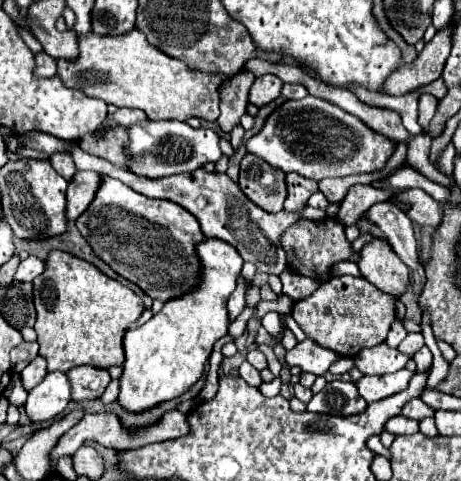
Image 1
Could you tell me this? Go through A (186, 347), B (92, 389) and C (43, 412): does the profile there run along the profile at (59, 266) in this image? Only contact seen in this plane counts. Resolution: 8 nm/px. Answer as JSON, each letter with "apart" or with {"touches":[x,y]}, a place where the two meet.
{"A":{"touches":[122,343]},"B":{"touches":[89,365]},"C":{"touches":[58,370]}}

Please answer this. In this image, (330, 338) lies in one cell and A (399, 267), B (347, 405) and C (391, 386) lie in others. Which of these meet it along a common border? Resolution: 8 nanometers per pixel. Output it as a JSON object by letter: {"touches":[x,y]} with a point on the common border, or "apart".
{"A":{"touches":[378,288]},"B":"apart","C":"apart"}

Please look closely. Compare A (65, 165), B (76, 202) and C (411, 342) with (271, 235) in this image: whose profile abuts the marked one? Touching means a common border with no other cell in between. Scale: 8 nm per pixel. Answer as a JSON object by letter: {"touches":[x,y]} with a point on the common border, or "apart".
{"A":{"touches":[73,161]},"B":{"touches":[90,170]},"C":"apart"}

